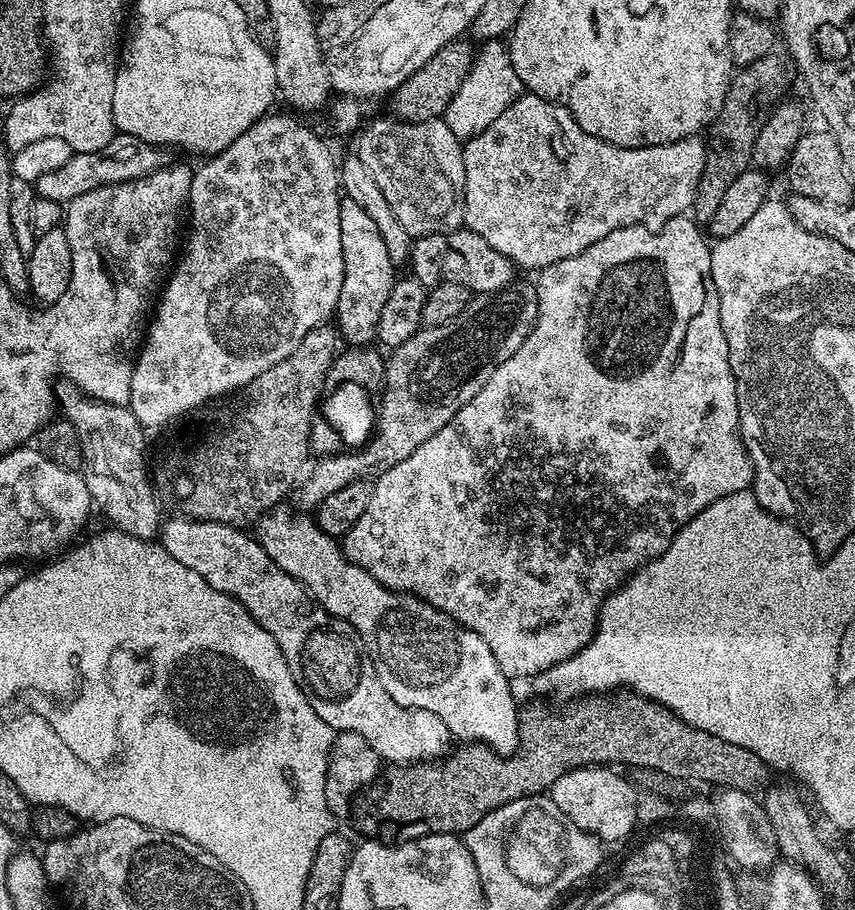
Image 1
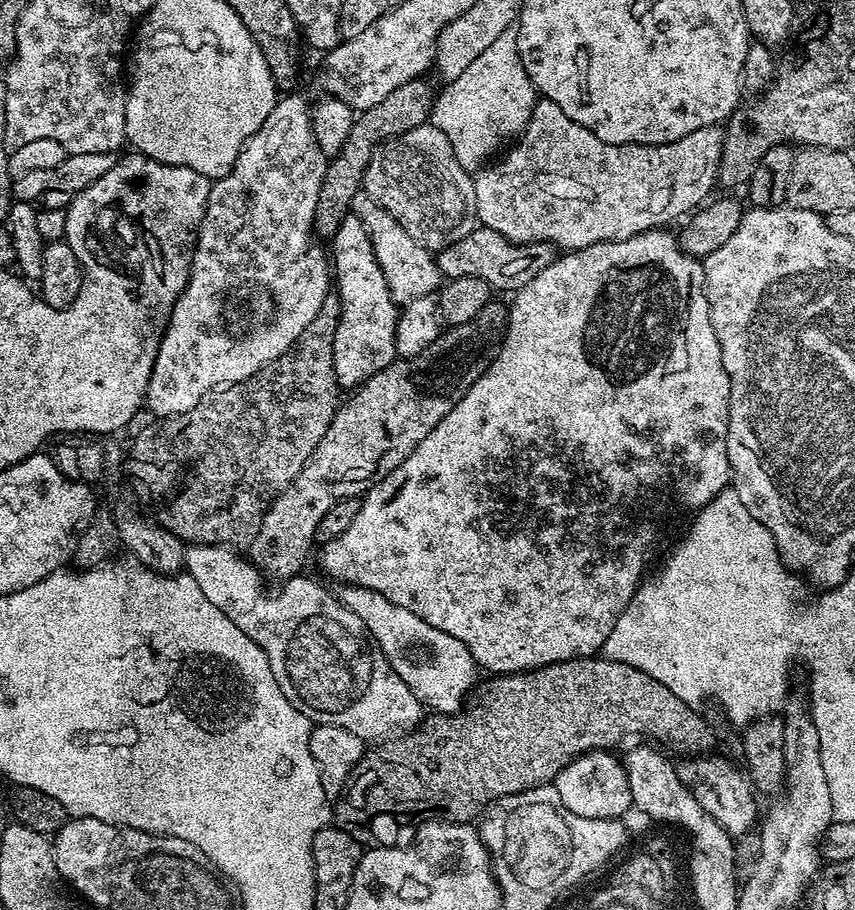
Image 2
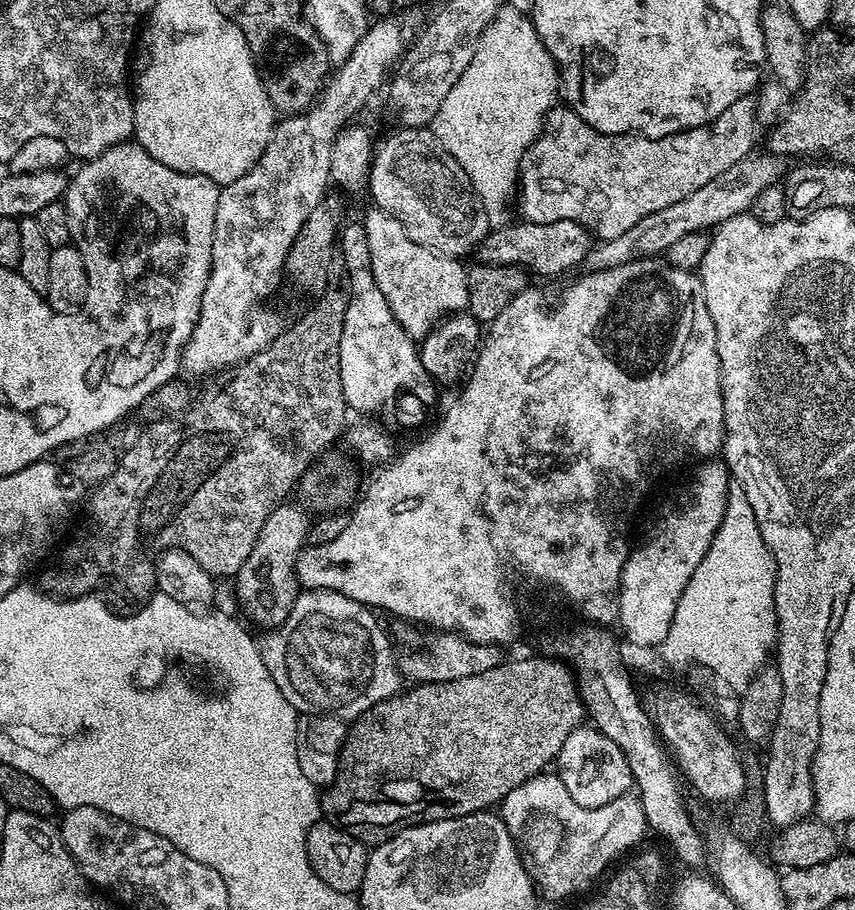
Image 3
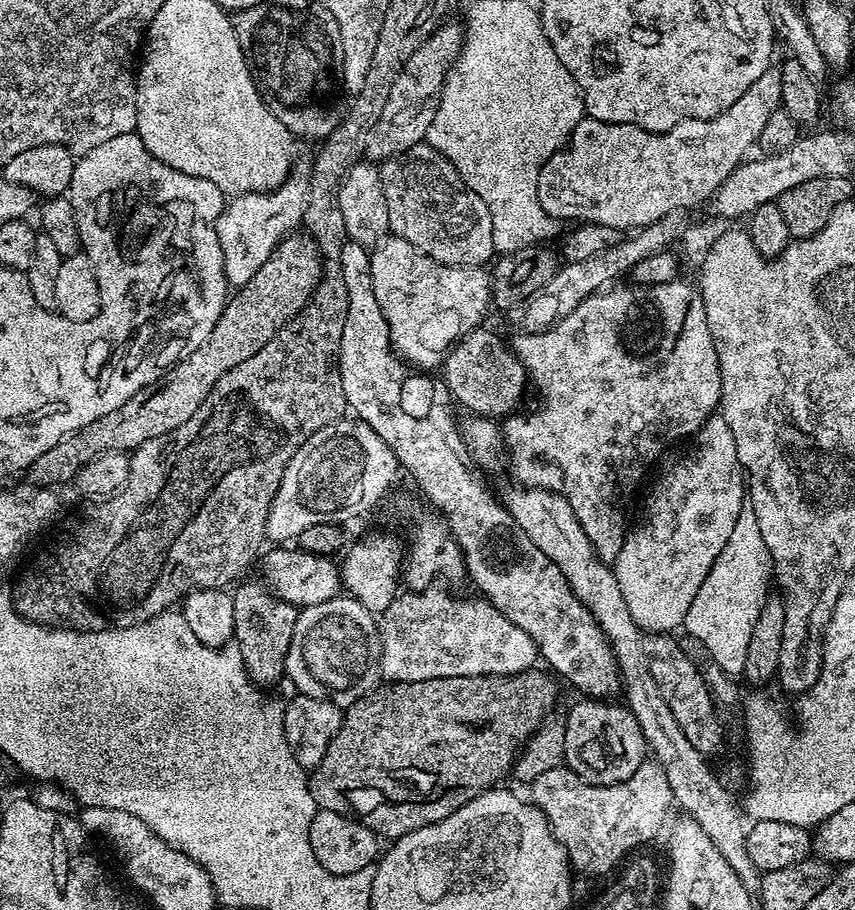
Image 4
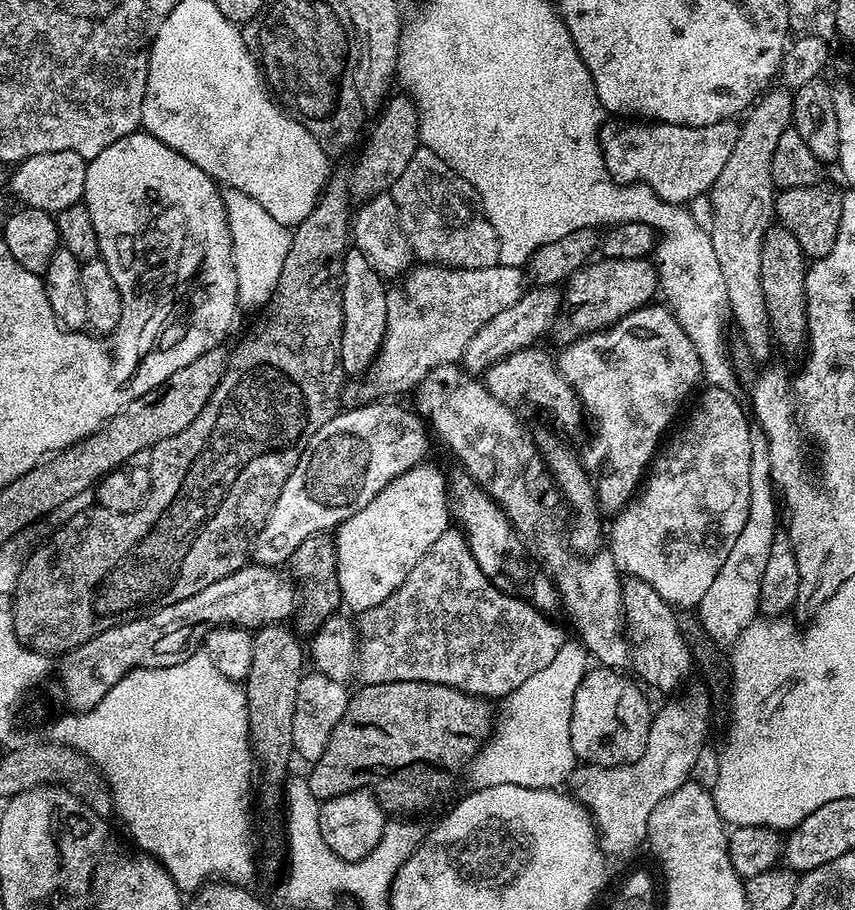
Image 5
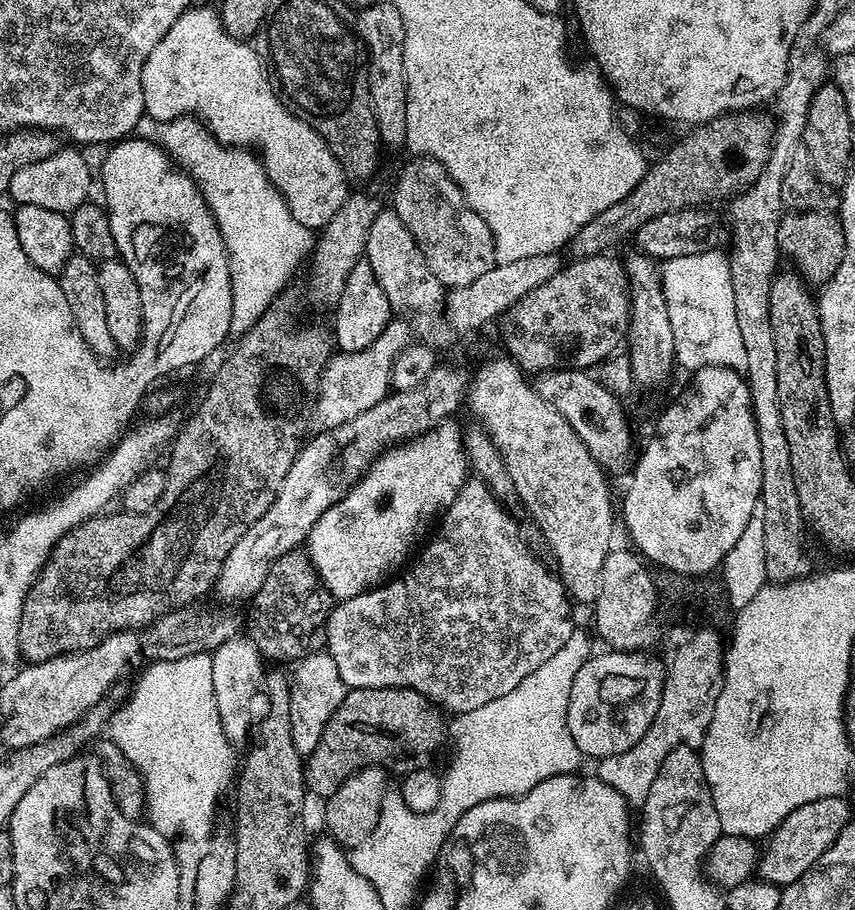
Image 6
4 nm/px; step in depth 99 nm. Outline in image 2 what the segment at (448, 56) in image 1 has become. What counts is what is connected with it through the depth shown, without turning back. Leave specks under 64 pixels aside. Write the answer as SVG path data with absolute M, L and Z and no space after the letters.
M417 78L398 86L378 106L363 109L355 117L349 137L336 156L328 160L328 169L322 178L322 190L318 190L318 210L314 210L314 232L317 237L331 238L342 226L342 222L352 211L354 194L364 186L364 172L370 166L370 158L385 140L406 134L418 126L429 123L432 114L434 88L427 84L427 79Z

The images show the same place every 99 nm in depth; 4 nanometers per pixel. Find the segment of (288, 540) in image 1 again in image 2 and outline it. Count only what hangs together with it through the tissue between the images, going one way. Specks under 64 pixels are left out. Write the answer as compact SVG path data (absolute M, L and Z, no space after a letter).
M350 584L341 587L338 595L347 608L362 618L369 636L382 650L386 662L390 662L394 674L410 686L421 704L436 714L451 714L465 707L470 693L478 684L478 665L466 645L442 630L434 630L430 622L422 622L418 614L402 610L402 606L394 606L394 602L382 598L382 594L374 590Z

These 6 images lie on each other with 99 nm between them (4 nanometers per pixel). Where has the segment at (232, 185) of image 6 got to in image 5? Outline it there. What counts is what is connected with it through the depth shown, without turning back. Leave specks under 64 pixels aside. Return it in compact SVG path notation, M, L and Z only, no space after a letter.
M228 190L223 193L223 198L232 239L234 270L238 274L236 303L241 309L267 305L282 274L282 262L286 262L286 254L290 254L292 232L285 225L270 218L270 214L262 210L258 201L246 194Z

